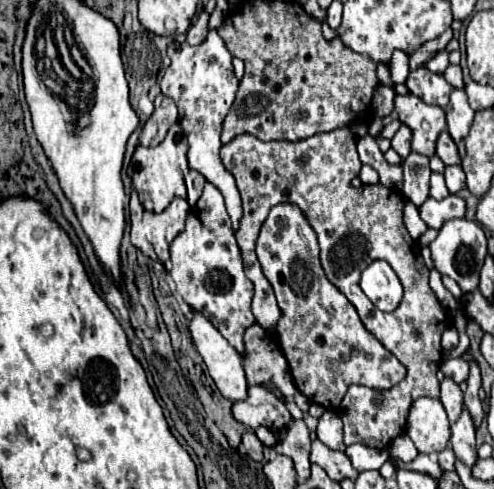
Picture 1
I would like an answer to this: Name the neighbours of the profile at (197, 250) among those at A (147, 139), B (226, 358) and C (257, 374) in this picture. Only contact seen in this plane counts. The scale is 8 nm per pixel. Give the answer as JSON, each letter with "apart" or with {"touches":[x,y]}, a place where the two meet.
{"A":"apart","B":{"touches":[219,332]},"C":{"touches":[244,341]}}

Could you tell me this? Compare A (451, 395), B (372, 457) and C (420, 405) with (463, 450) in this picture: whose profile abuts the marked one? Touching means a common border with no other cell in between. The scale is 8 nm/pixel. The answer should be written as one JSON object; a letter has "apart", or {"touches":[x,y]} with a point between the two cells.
{"A":{"touches":[459,416]},"B":"apart","C":{"touches":[450,433]}}

